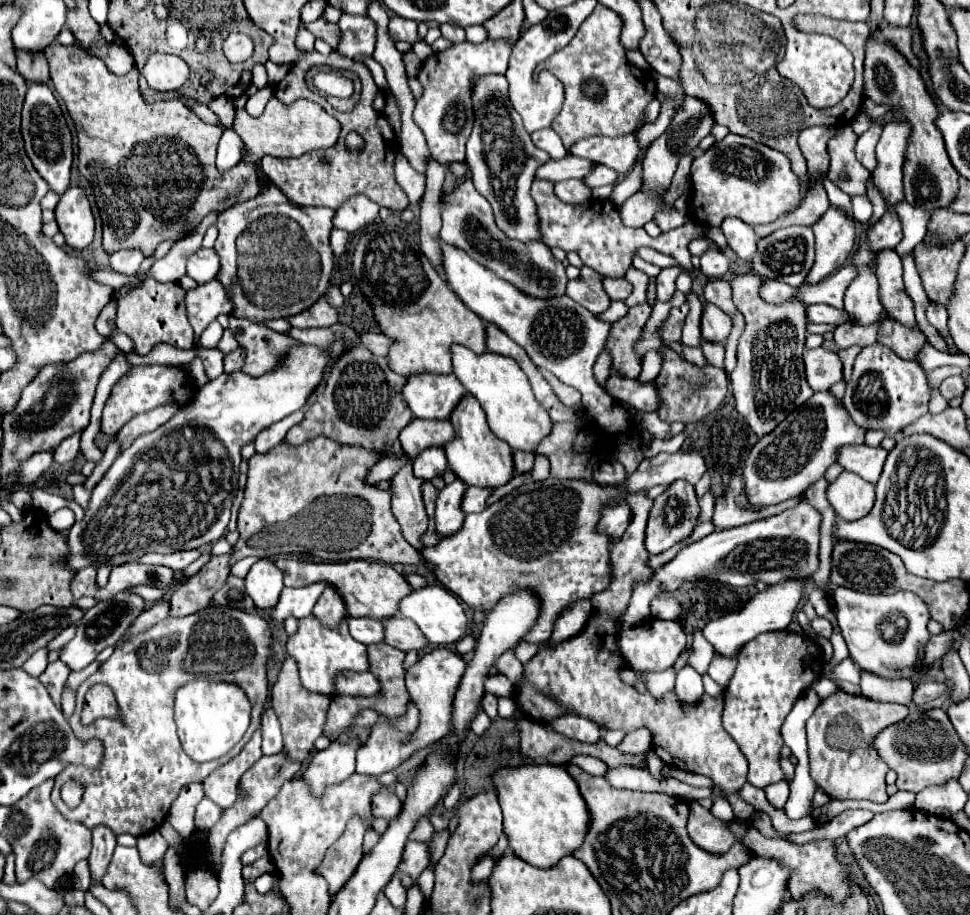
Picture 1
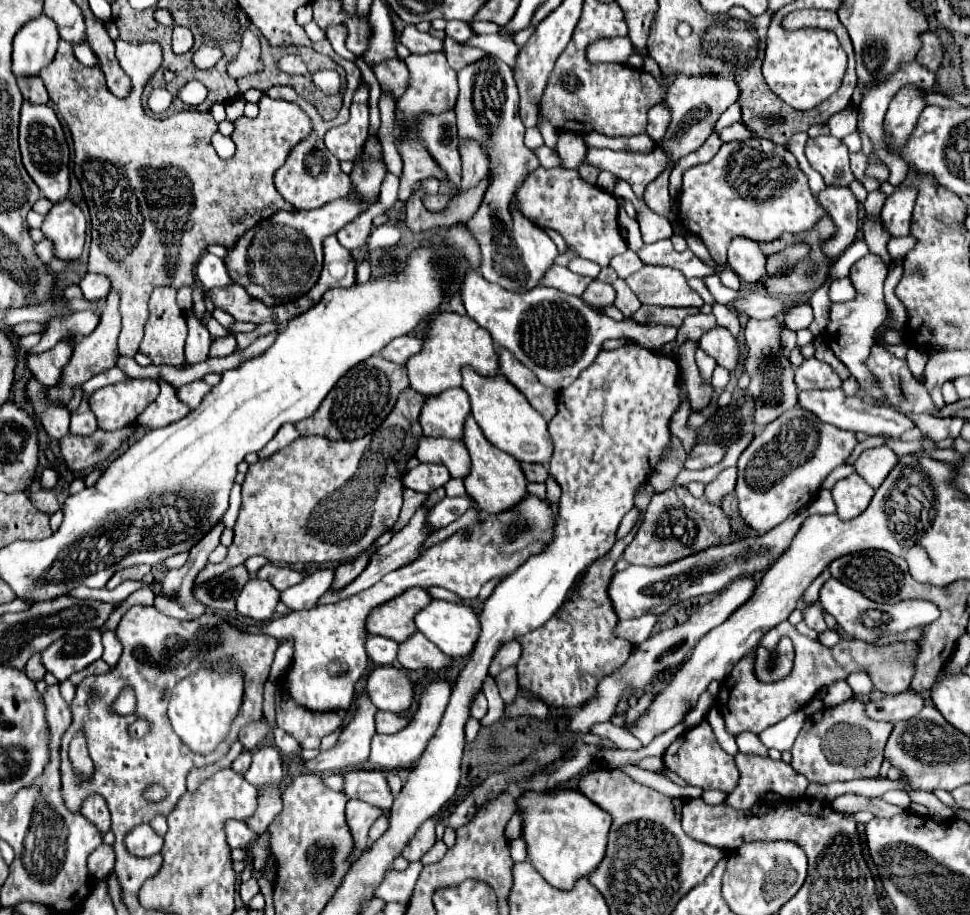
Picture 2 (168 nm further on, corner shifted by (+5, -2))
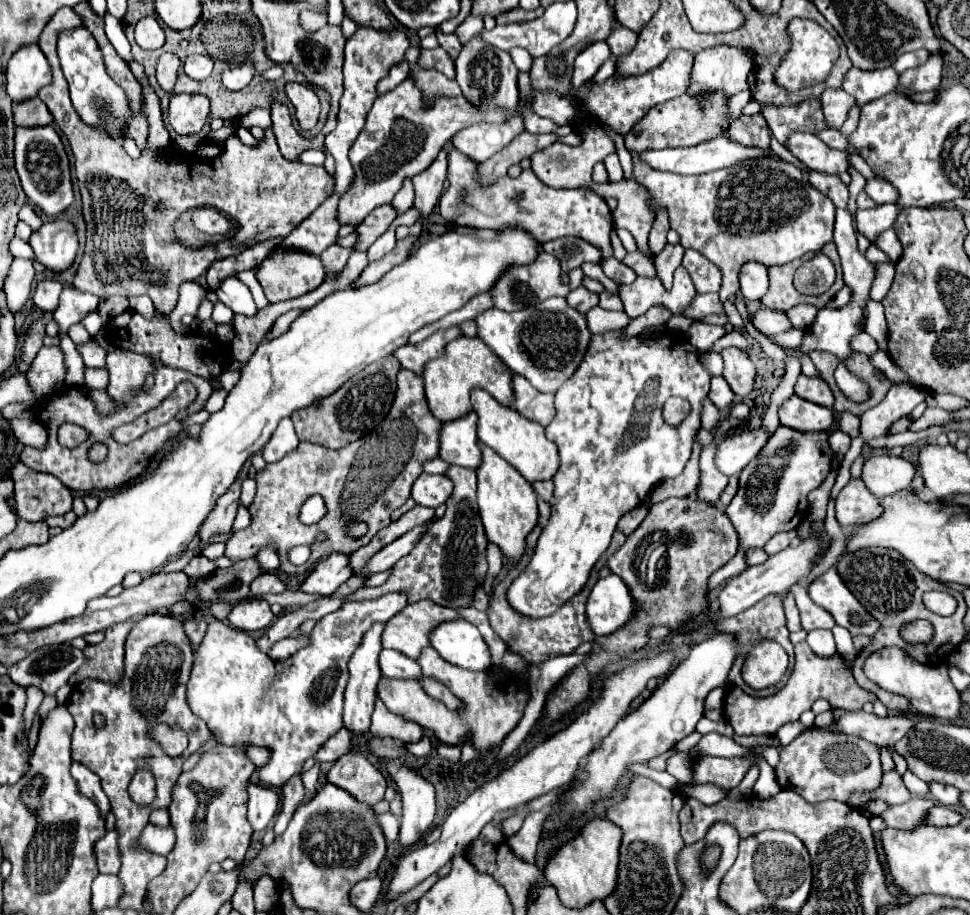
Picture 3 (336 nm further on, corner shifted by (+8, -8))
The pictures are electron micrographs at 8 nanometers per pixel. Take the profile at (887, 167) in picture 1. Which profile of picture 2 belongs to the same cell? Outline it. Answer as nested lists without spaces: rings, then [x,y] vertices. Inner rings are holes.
[[[906,84],[892,98],[886,120],[884,120],[884,128],[892,134],[894,146],[900,146],[900,142],[908,138],[908,132],[914,130],[920,112],[926,108],[924,98],[928,92],[932,90],[922,90],[914,84]]]

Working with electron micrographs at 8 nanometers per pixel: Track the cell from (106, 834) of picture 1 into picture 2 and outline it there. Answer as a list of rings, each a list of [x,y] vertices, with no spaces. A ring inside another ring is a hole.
[[[90,794],[82,802],[80,812],[86,818],[90,818],[90,822],[96,822],[96,826],[102,834],[106,834],[110,830],[110,812],[108,812],[108,806],[106,806],[106,800],[100,794]]]

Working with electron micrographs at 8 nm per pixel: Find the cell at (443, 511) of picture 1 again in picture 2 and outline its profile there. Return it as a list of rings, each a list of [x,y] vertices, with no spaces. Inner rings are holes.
[[[418,510],[418,512],[410,518],[410,522],[408,522],[400,532],[396,532],[396,534],[392,536],[392,540],[390,540],[386,546],[382,546],[380,550],[376,550],[376,554],[372,556],[370,564],[366,566],[366,570],[364,570],[356,580],[352,580],[350,584],[346,584],[346,586],[340,588],[340,590],[328,590],[328,592],[318,600],[318,604],[334,604],[334,602],[346,600],[346,598],[350,598],[352,594],[358,594],[358,592],[374,586],[384,574],[396,570],[396,568],[400,568],[400,566],[406,566],[410,560],[416,560],[416,558],[420,556],[418,550],[420,550],[422,542],[424,542],[424,540],[428,538],[428,534],[430,534],[430,530],[424,530],[424,514],[428,514],[428,510]]]

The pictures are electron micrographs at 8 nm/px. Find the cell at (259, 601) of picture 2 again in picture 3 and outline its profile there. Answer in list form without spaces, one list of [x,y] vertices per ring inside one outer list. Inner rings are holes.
[[[251,598],[249,602],[241,602],[229,614],[231,626],[243,632],[255,632],[255,630],[269,628],[273,618],[275,616],[269,608],[269,602],[263,598]]]

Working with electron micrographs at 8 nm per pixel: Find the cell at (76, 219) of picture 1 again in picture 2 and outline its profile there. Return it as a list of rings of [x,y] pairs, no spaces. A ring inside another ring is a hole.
[[[64,200],[60,204],[54,204],[52,210],[44,216],[42,232],[44,238],[52,242],[54,256],[70,262],[82,254],[86,238],[86,218],[76,204]]]

